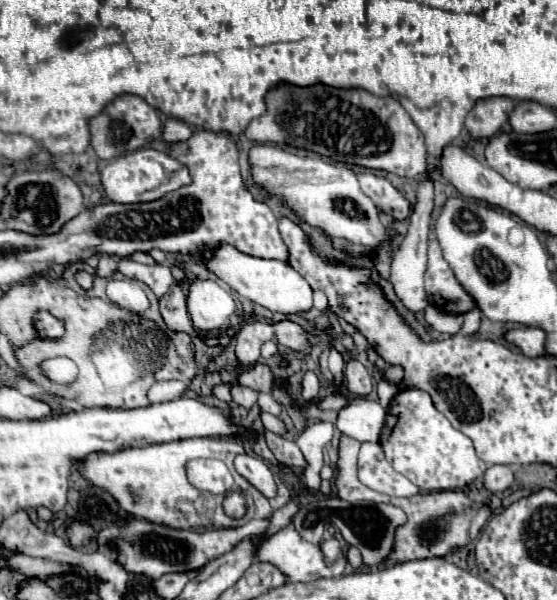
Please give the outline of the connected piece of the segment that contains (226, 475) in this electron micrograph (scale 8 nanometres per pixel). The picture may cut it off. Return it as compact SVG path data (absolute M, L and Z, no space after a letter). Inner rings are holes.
M193 459L185 465L185 473L189 483L193 483L193 487L197 489L211 487L211 481L233 479L225 463L221 463L219 459Z

